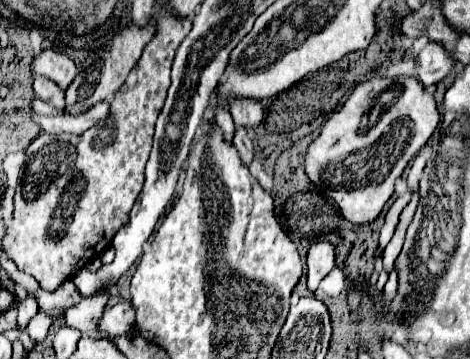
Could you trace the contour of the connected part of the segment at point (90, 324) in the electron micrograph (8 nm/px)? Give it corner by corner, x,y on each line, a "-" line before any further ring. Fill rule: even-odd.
94,293
92,297
82,297
80,303
64,311
64,319
70,327
86,331
90,337
110,337
108,333
96,333
96,321
108,303
108,293

